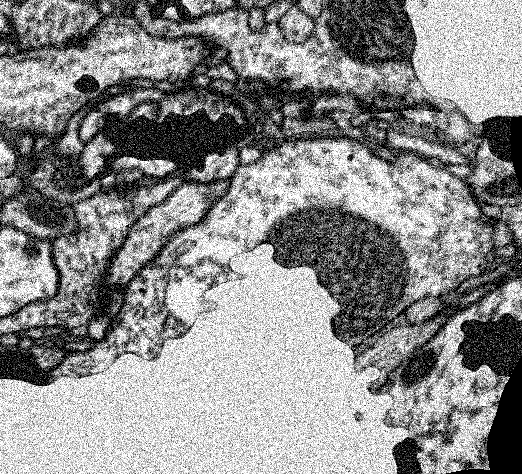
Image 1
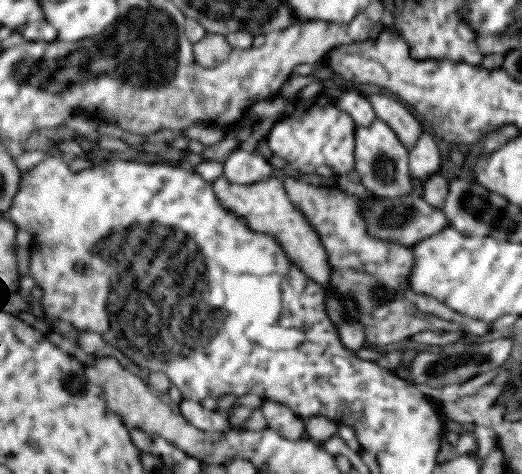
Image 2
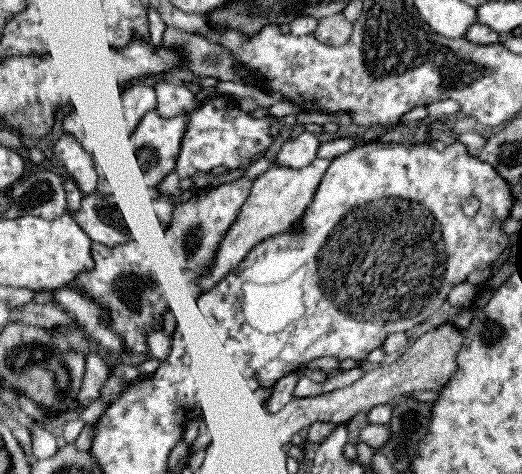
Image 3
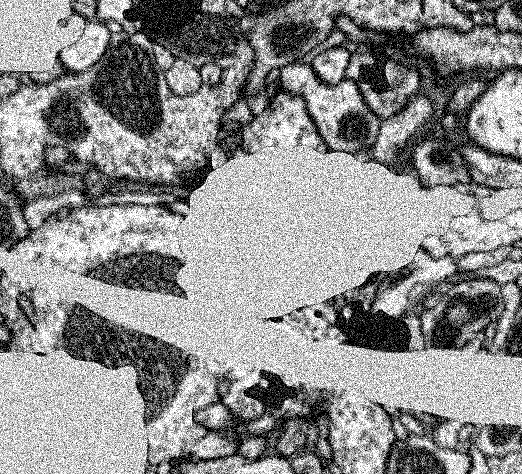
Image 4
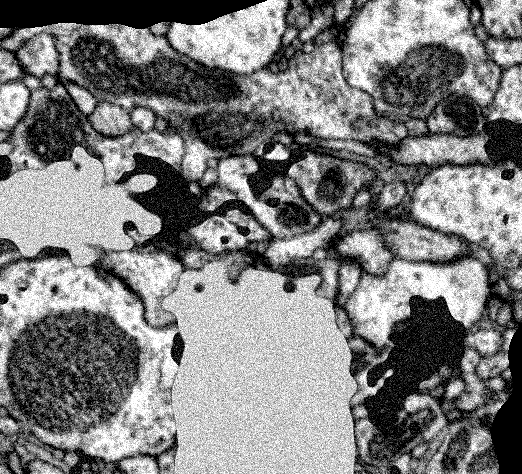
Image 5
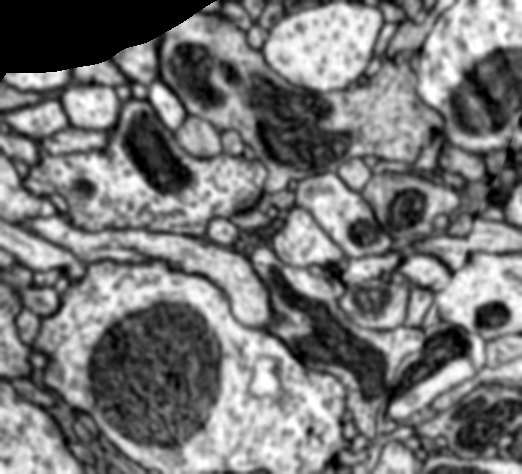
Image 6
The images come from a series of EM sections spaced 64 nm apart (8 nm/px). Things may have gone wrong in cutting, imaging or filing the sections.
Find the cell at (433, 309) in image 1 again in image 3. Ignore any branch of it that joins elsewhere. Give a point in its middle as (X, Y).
(459, 296)

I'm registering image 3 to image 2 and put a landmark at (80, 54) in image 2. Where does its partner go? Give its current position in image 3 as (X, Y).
(450, 51)

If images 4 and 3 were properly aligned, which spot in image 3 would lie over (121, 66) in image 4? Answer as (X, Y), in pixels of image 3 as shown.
(399, 24)

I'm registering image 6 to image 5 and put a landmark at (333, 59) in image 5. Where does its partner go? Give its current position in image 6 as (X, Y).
(414, 73)

